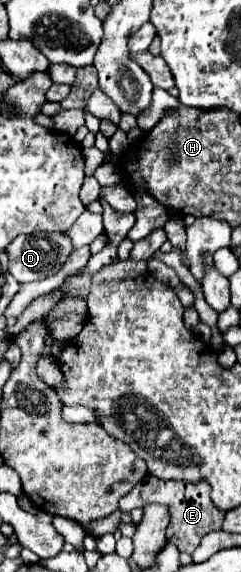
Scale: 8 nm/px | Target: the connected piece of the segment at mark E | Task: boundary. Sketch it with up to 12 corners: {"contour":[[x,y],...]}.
{"contour":[[151,474],[119,510],[169,506],[167,540],[191,554],[221,528],[211,486]]}

